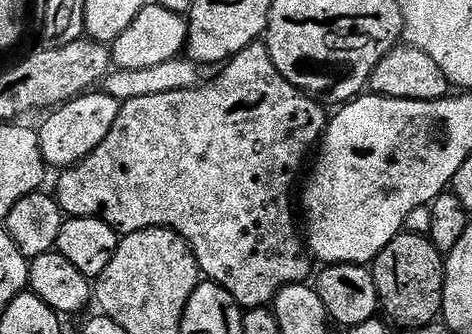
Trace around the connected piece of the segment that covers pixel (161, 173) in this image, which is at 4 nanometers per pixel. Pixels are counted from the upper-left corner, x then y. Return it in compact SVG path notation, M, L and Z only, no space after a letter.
M257 42L246 46L239 54L232 57L231 60L227 61L219 69L220 72L216 76L216 80L212 80L207 84L207 82L201 82L196 85L195 88L187 88L186 90L170 90L170 94L150 94L150 98L134 98L133 100L125 100L121 103L120 113L118 118L114 122L114 126L110 126L110 134L106 134L106 138L102 138L102 142L94 149L94 151L85 158L85 160L79 160L77 164L72 165L71 168L63 169L59 173L60 181L56 184L56 189L54 189L54 195L56 201L60 204L60 210L64 213L65 217L70 216L93 216L98 218L102 222L106 222L111 228L116 229L117 232L121 234L127 234L130 232L137 232L138 230L146 230L147 228L169 228L171 232L177 232L177 234L182 237L183 240L188 242L188 245L192 247L192 253L194 258L198 262L201 273L211 283L222 286L226 289L233 298L235 298L237 304L240 305L241 309L247 310L249 308L263 308L265 306L271 305L276 299L276 295L280 293L280 289L285 288L288 284L299 284L301 282L307 281L308 276L308 260L310 261L309 253L306 251L306 244L303 239L300 240L296 237L296 224L298 228L298 220L292 217L292 187L296 184L296 175L300 172L300 167L304 164L304 159L308 156L308 151L315 149L319 145L325 128L328 127L328 122L330 119L329 113L327 112L325 105L321 104L320 101L312 99L311 96L307 96L306 93L300 89L296 88L290 81L286 78L282 78L282 74L278 70L278 66L274 66L274 62L270 58L270 50L268 49L267 43Z

